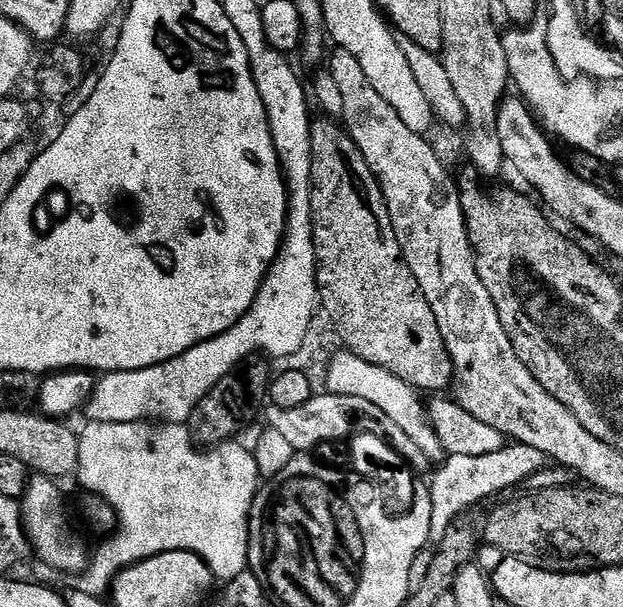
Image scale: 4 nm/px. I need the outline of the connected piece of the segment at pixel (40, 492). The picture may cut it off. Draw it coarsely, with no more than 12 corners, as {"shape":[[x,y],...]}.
{"shape":[[30,476],[19,501],[32,552],[61,573],[89,568],[54,478]]}

